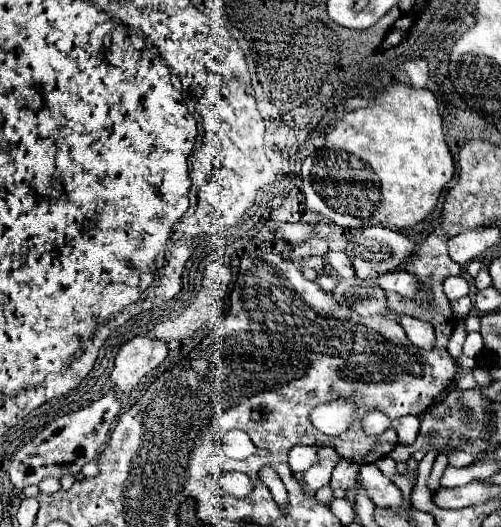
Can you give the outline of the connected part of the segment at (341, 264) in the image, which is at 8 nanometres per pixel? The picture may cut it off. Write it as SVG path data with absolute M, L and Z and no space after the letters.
M328 251L326 254L326 267L336 271L343 279L350 279L355 276L354 268L345 252Z

